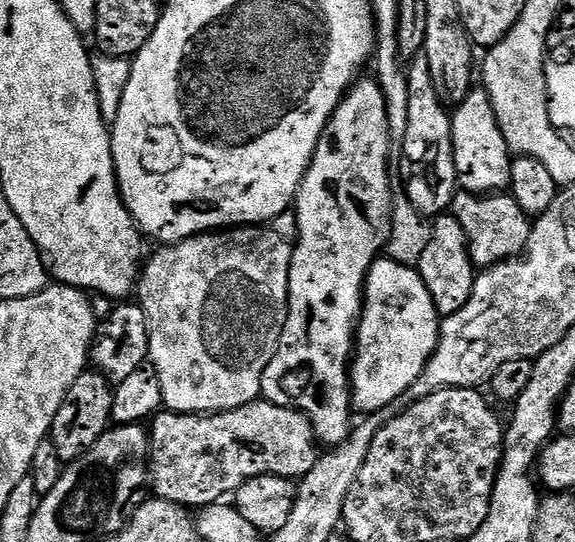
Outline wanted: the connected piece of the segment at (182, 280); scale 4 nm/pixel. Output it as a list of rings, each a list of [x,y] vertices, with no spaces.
[[[251,225],[241,229],[222,229],[217,233],[207,233],[204,235],[196,235],[192,239],[187,239],[185,243],[175,246],[173,249],[158,249],[154,256],[145,260],[144,266],[140,271],[140,278],[136,284],[136,302],[138,306],[144,309],[144,317],[146,318],[146,328],[148,329],[148,341],[150,342],[150,358],[149,362],[152,364],[152,369],[160,377],[160,389],[162,390],[163,404],[169,410],[179,415],[196,415],[199,413],[219,413],[222,411],[232,411],[240,409],[244,405],[255,402],[262,394],[262,374],[264,369],[268,369],[268,361],[272,361],[272,357],[276,353],[276,349],[280,345],[280,337],[282,330],[286,324],[286,311],[290,307],[290,257],[292,254],[291,244],[286,244],[280,236],[274,231],[266,231],[270,229],[263,229],[258,225]]]

